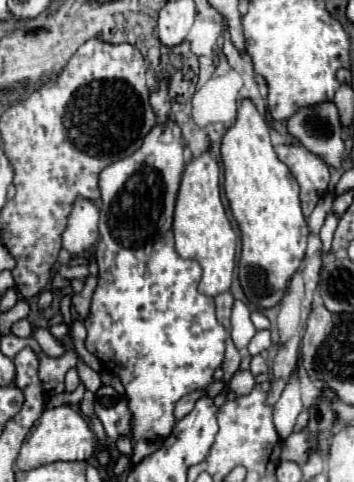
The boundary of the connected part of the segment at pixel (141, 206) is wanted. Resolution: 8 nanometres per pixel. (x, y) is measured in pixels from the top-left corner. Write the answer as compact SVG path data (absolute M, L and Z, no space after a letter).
M165 120L153 126L153 130L145 136L143 146L137 152L105 166L99 174L101 238L95 248L99 278L97 288L93 292L91 312L85 318L87 328L85 348L93 352L103 364L119 364L119 378L131 402L143 402L141 398L147 392L145 386L149 370L149 408L129 408L133 416L131 466L137 466L145 456L157 452L163 446L163 442L171 436L171 430L177 422L175 404L185 394L201 390L213 380L213 374L219 368L225 352L227 330L215 318L213 298L201 294L197 288L201 280L201 266L197 260L183 260L175 252L171 226L181 174L185 168L183 150L185 146L181 128L173 120Z

